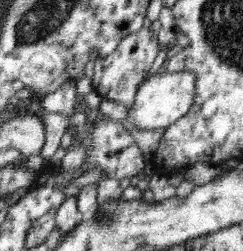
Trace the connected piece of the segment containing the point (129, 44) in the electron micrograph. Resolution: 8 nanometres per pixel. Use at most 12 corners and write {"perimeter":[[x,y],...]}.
{"perimeter":[[155,30],[94,63],[93,90],[131,105],[157,53]]}

